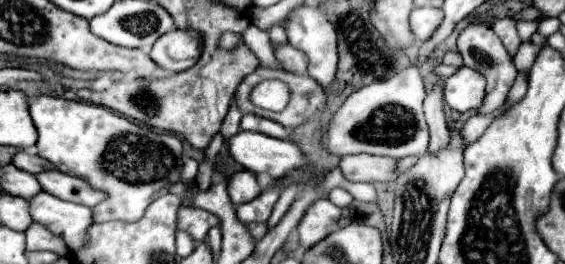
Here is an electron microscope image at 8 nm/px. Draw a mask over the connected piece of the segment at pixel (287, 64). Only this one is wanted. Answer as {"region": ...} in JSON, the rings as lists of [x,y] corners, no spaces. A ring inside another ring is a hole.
{"region":[[[290,43],[274,47],[274,57],[276,57],[276,61],[288,72],[304,74],[306,73],[306,69],[308,69],[306,55],[300,49],[292,47]]]}

